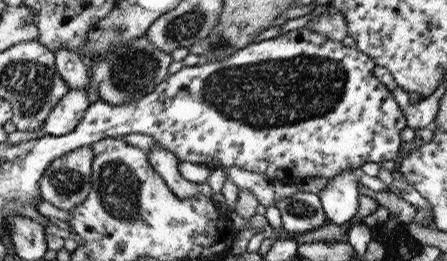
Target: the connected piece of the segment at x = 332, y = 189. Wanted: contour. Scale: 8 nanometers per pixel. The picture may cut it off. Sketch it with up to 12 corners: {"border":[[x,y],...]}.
{"border":[[356,169],[340,170],[320,191],[327,223],[342,225],[359,207]]}

